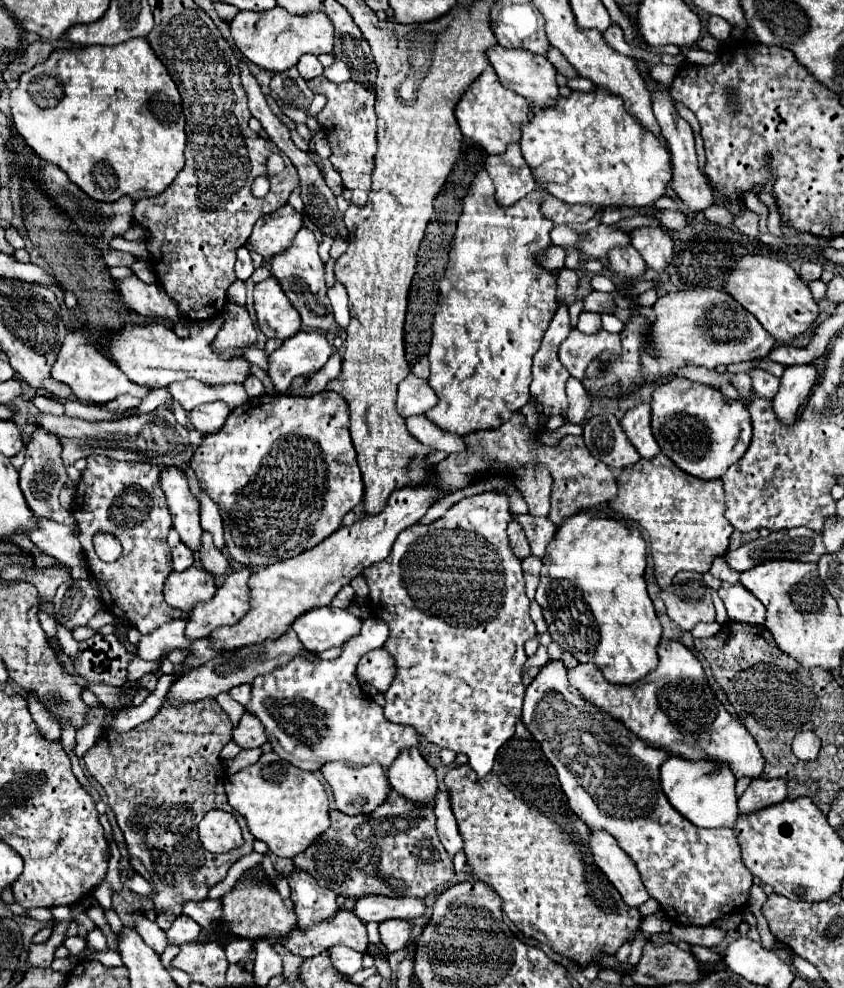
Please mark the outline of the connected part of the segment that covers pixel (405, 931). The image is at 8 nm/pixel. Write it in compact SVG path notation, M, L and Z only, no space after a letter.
M389 919L383 921L379 925L379 933L381 933L381 941L387 947L387 951L401 951L409 945L413 929L409 921L397 921L397 919Z

